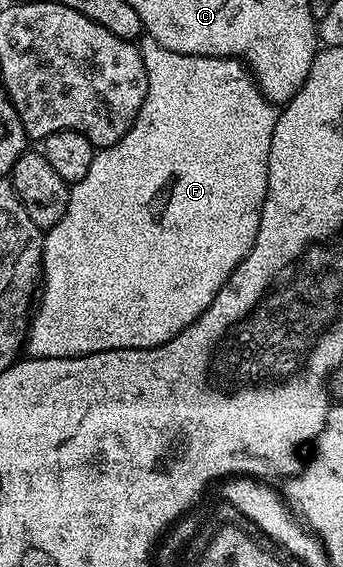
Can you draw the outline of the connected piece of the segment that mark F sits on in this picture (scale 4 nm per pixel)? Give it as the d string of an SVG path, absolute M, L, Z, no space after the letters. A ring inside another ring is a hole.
M147 37L138 44L147 70L147 96L135 118L135 124L113 145L96 150L93 165L81 181L70 184L71 196L65 217L57 225L46 228L43 236L43 269L41 294L29 319L25 351L30 358L77 357L98 351L124 351L142 347L161 347L177 333L181 333L203 310L215 300L215 295L227 283L237 265L253 249L259 232L261 209L267 196L269 177L269 145L277 118L276 104L270 103L255 76L238 59L218 59L212 55L182 55L165 49L153 38Z

